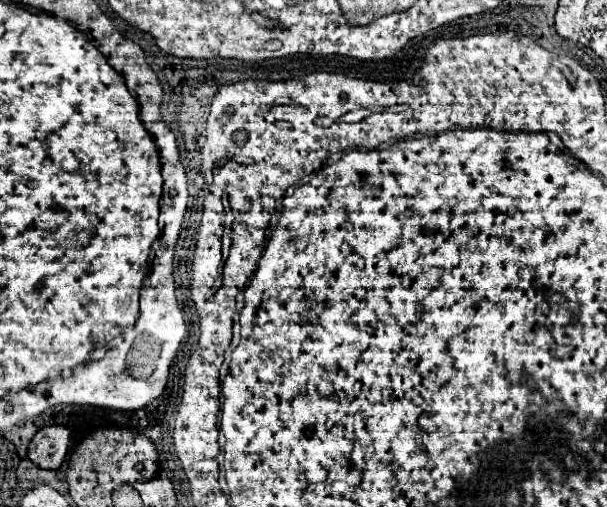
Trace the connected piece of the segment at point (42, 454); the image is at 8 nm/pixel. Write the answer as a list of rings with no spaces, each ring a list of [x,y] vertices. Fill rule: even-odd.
[[[45,426],[41,428],[29,444],[29,460],[39,468],[57,470],[71,444],[71,430],[65,426]]]

